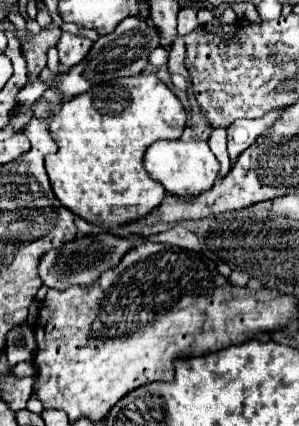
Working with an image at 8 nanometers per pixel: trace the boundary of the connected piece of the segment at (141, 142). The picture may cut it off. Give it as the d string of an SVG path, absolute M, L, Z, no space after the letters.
M155 74L117 78L93 86L91 90L73 96L71 100L65 100L49 122L49 132L59 150L57 154L49 154L45 158L45 168L55 196L73 214L109 230L147 216L153 208L157 208L157 204L161 204L165 190L145 172L143 154L157 140L177 140L185 130L185 120L187 114L183 110L183 104Z

